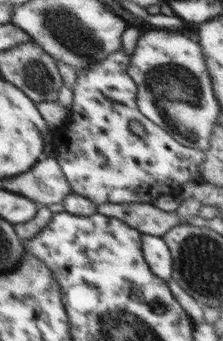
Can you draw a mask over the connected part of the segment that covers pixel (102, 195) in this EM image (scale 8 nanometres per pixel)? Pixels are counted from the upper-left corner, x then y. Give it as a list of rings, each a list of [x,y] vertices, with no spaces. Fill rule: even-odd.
[[[120,49],[106,60],[99,61],[76,73],[73,102],[66,116],[66,135],[70,147],[58,147],[55,159],[70,184],[71,191],[87,197],[96,205],[103,203],[149,203],[154,204],[162,195],[177,195],[188,181],[200,180],[198,165],[205,159],[200,149],[180,145],[159,125],[152,123],[137,108],[138,89],[127,73],[130,56]],[[130,121],[144,126],[146,134],[138,137],[130,130]]]

